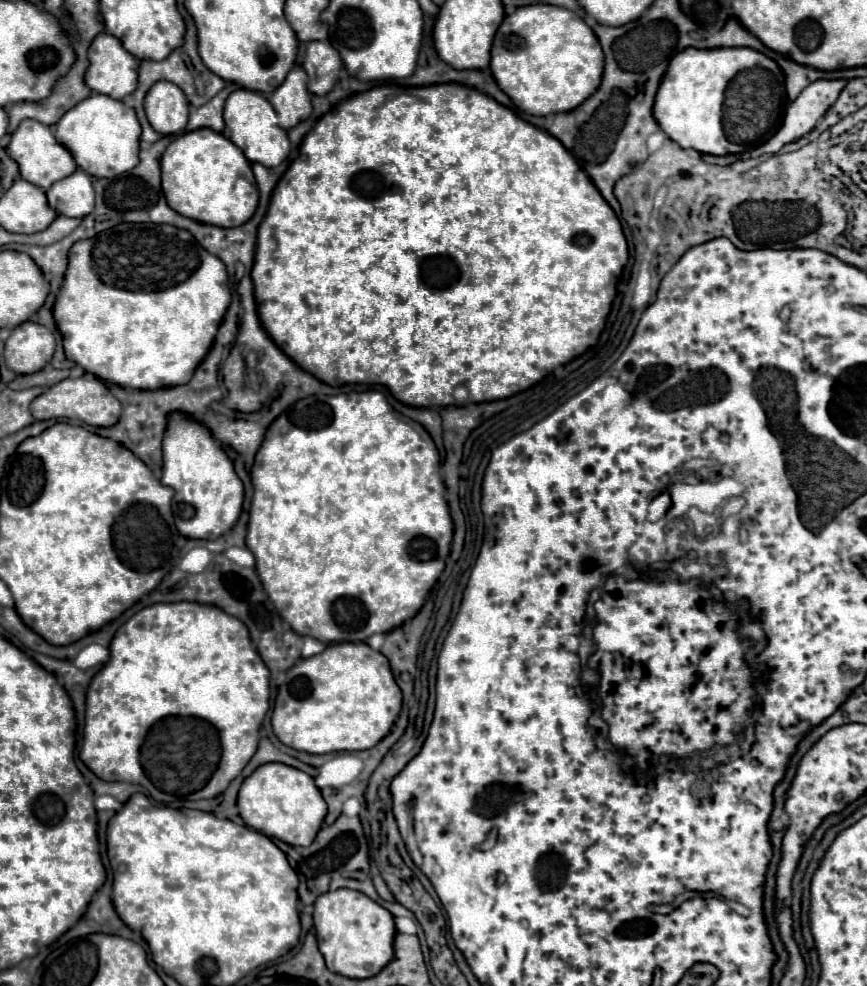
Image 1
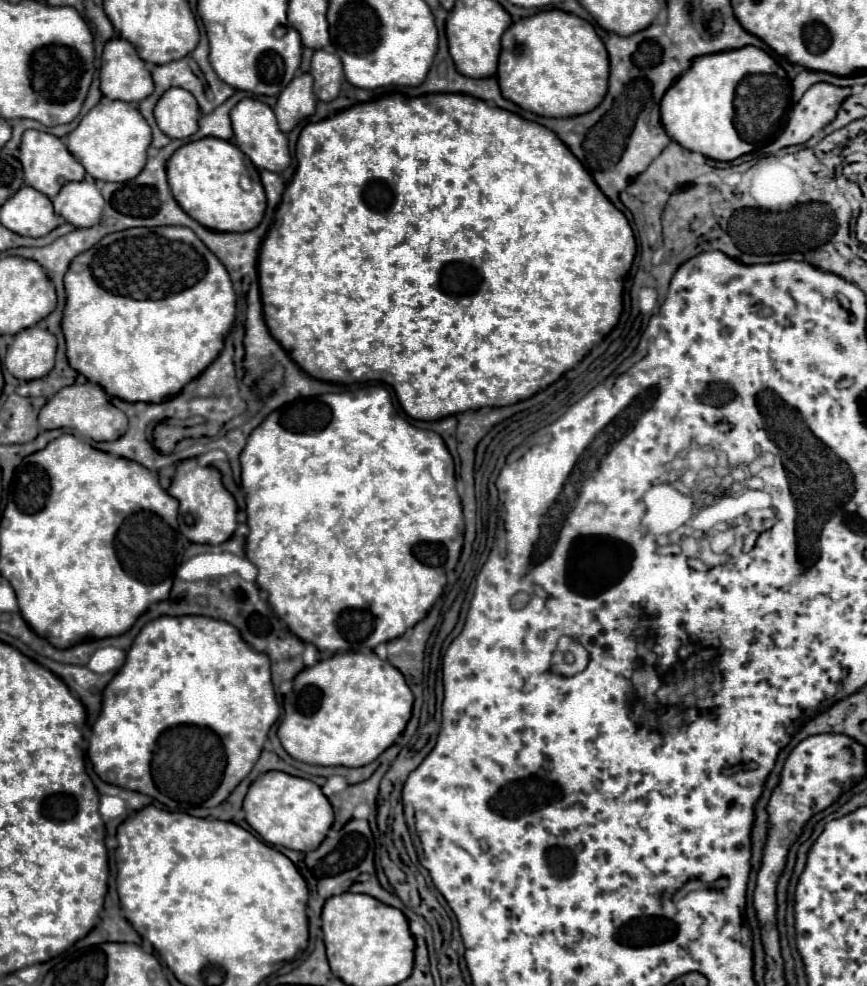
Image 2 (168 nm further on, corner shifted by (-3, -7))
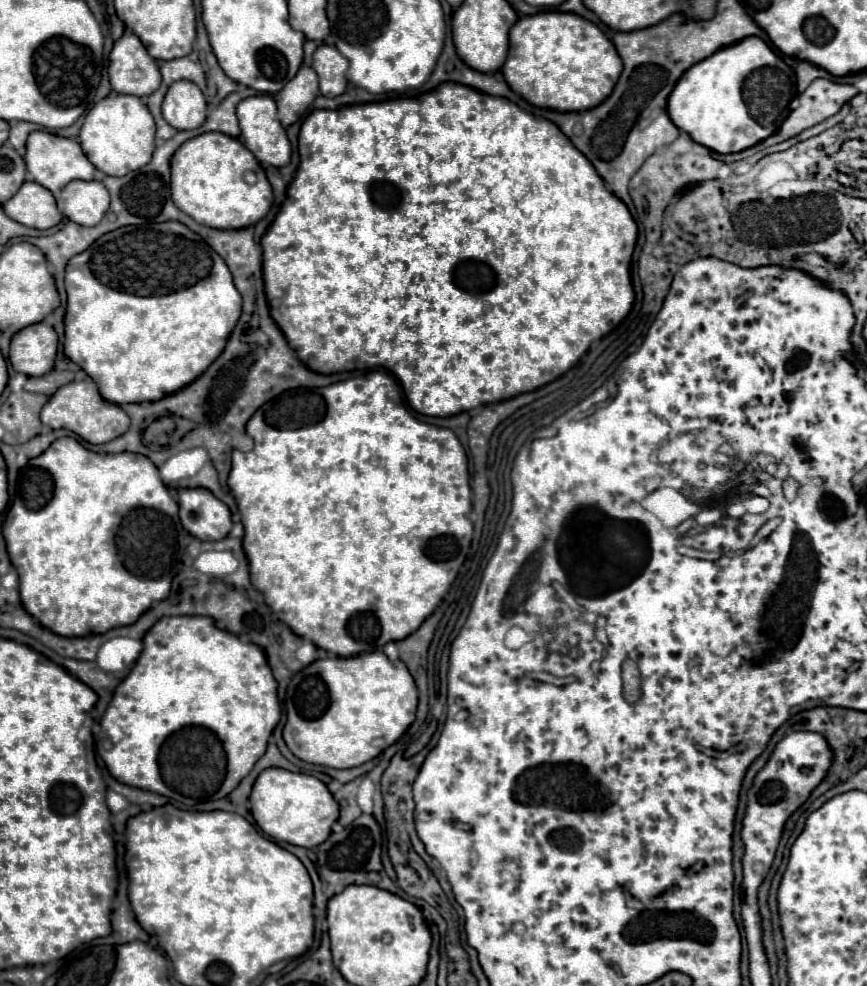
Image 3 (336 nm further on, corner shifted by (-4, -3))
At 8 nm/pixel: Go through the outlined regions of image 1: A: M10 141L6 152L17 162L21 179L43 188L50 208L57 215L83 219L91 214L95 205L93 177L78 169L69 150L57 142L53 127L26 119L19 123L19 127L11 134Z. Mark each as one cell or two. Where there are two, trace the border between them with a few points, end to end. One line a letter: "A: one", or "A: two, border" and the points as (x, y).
A: two, border (78, 169), (58, 179), (45, 190)

